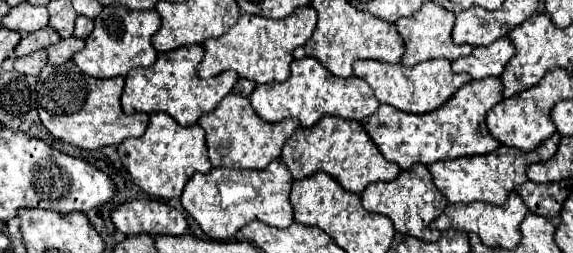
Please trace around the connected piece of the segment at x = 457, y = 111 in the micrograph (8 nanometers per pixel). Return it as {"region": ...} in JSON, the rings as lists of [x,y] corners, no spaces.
{"region":[[[485,77],[481,81],[471,81],[463,85],[447,103],[439,109],[423,115],[411,115],[393,109],[391,105],[381,105],[373,115],[361,121],[365,133],[377,145],[381,155],[397,163],[403,171],[415,163],[431,165],[435,161],[447,161],[467,155],[485,155],[499,147],[485,125],[485,113],[503,101],[499,77]]]}

